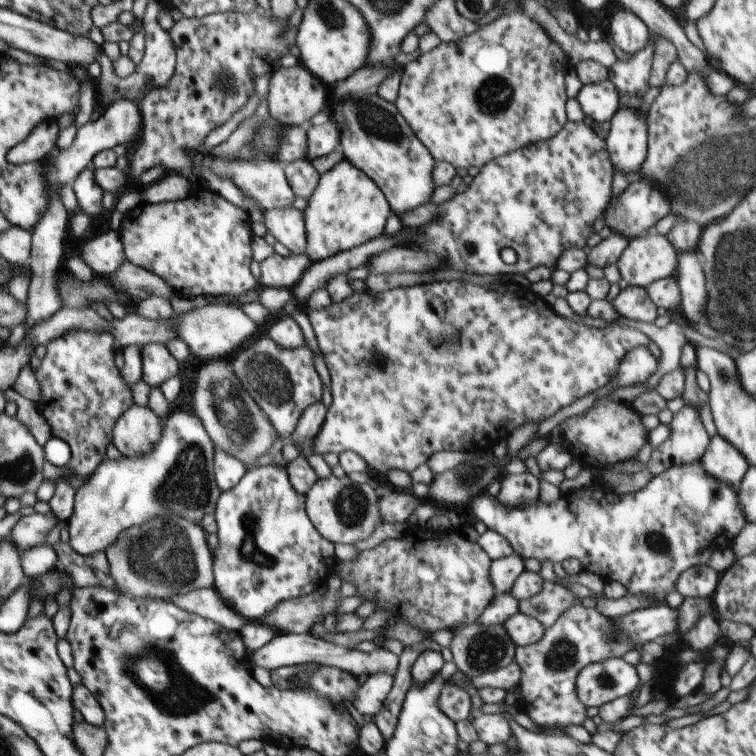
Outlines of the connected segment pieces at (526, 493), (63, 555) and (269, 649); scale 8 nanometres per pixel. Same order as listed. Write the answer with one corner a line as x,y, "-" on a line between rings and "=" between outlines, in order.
530,472
521,475
504,473
501,489
495,499
505,507
524,505
539,498
540,480
=
62,541
53,547
58,557
57,566
61,567
73,582
72,590
95,586
113,590
117,588
116,581
109,573
109,562
104,551
84,556
=
277,632
270,642
259,648
250,658
251,666
261,666
269,671
280,668
280,666
304,663
318,663
324,667
336,667
353,674
355,677
362,676
362,674
375,675
378,673
388,673
395,677
399,667
399,656
384,647
376,647
372,652
349,649
342,645
318,639
312,636
310,632
302,634

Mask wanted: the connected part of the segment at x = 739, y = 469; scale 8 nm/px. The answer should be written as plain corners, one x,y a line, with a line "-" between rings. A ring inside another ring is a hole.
718,434
709,440
700,463
709,475
736,490
750,465
743,454

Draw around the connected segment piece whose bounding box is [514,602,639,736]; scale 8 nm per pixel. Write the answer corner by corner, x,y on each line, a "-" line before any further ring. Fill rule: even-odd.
582,602
574,603
567,608
558,620
545,629
544,636
534,644
515,648
515,660
522,669
519,688
524,702
525,713
534,721
534,724
545,729
548,735
568,735
563,734
566,727
571,725
582,725
586,716
587,706
578,698
576,690
576,681
578,673
589,664
605,661
612,657
622,657
630,650
639,647
628,637
615,637
615,628
613,620
604,616
594,606
586,606

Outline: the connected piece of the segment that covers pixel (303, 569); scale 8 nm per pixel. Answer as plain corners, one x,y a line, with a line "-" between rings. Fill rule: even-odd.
272,464
248,469
234,488
221,492
214,516
219,543
213,552
213,586
247,621
260,622
278,603
316,593
336,569
334,545
314,528
305,509
305,495
294,490
286,467

